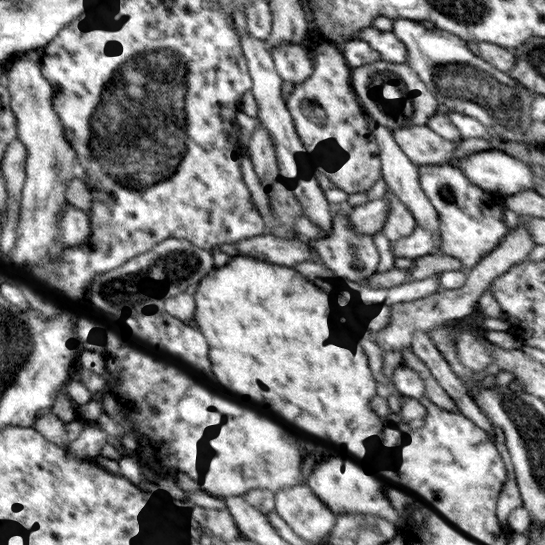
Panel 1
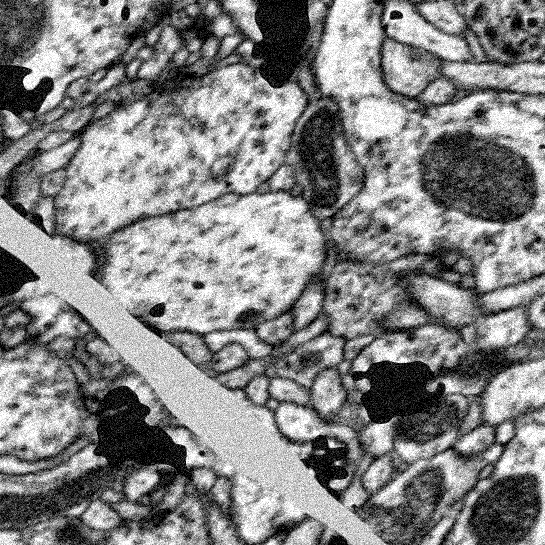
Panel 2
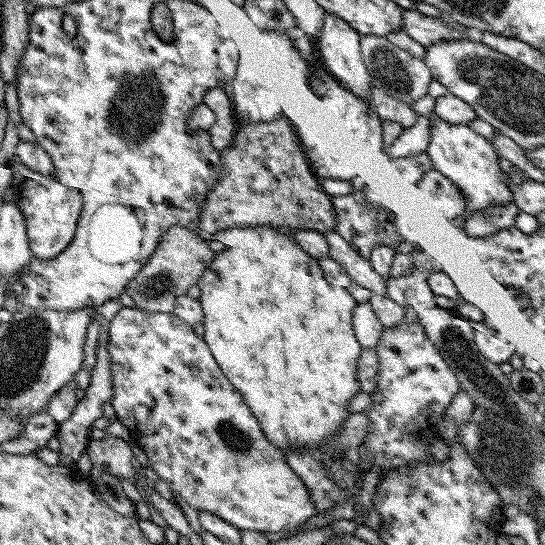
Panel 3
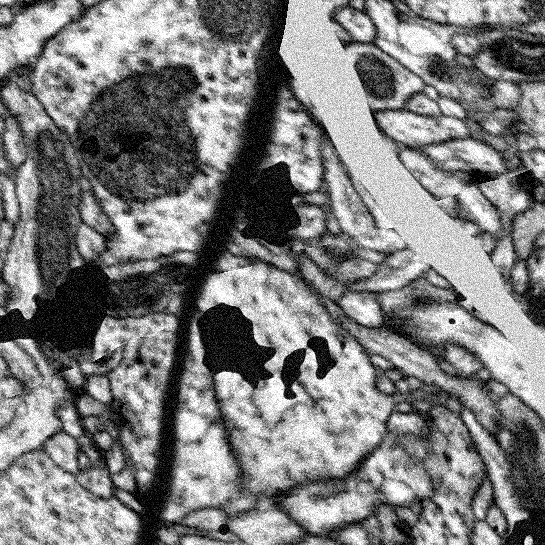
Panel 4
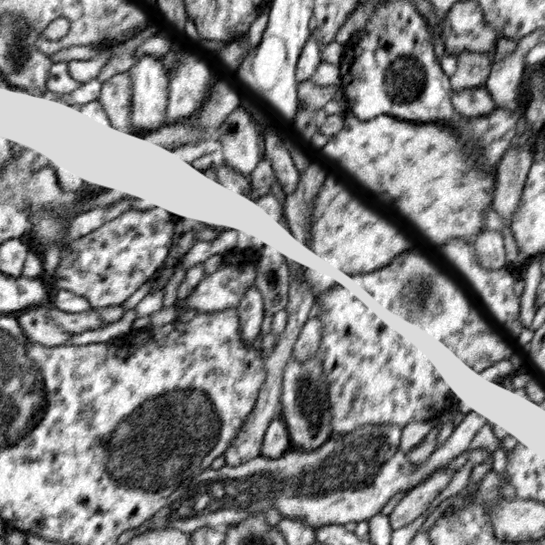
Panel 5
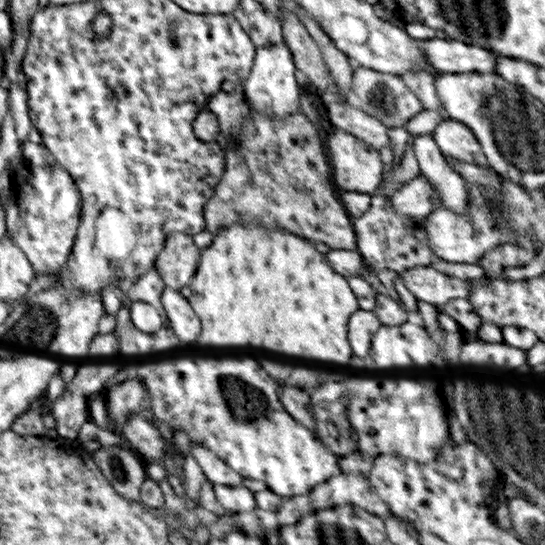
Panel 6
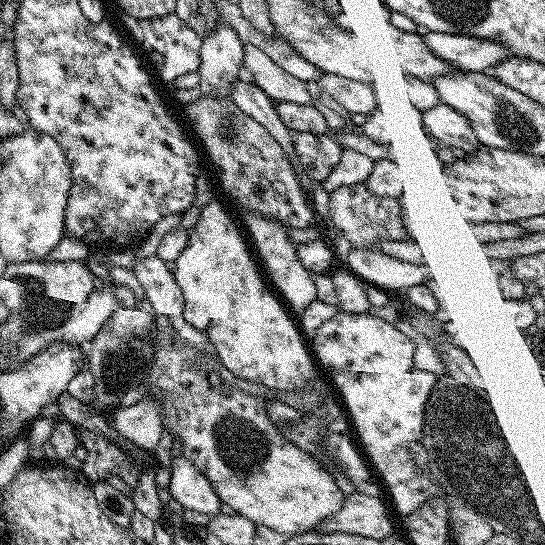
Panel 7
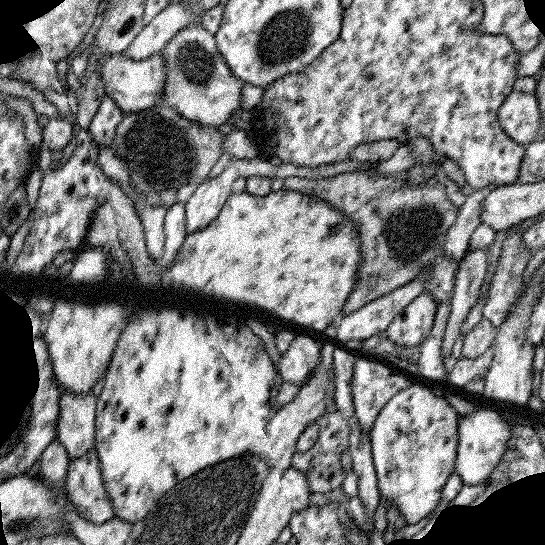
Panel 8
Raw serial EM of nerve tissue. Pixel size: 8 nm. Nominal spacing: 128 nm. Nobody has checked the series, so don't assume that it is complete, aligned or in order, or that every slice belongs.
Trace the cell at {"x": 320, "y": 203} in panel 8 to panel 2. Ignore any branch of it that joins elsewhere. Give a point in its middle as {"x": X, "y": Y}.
{"x": 240, "y": 261}

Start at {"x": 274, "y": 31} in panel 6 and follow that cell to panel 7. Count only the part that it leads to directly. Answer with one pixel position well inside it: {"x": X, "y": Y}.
{"x": 193, "y": 5}

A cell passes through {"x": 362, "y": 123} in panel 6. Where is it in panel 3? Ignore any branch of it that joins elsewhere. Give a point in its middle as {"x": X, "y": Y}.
{"x": 388, "y": 109}

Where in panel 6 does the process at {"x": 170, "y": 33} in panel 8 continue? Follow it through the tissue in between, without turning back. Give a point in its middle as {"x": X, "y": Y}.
{"x": 14, "y": 274}

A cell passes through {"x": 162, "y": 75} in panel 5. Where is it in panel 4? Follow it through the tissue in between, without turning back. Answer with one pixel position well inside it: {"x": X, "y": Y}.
{"x": 467, "y": 154}

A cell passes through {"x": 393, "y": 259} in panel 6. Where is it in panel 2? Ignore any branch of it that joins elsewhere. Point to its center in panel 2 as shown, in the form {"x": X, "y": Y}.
{"x": 301, "y": 365}

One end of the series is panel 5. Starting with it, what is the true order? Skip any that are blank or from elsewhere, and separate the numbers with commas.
5, 4, 1, 2, 3, 6, 7, 8

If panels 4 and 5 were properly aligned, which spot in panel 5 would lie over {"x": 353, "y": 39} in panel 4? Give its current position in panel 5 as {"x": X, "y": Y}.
{"x": 29, "y": 247}

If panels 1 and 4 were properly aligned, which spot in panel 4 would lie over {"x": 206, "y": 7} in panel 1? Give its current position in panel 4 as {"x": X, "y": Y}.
{"x": 215, "y": 27}

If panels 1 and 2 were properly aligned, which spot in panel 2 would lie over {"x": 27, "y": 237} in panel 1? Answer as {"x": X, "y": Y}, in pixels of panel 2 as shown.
{"x": 400, "y": 45}

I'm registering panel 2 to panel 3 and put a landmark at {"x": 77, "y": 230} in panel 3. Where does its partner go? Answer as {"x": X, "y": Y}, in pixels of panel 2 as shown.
{"x": 392, "y": 83}

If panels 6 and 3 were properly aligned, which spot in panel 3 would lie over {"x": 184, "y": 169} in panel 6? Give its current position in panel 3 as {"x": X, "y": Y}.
{"x": 168, "y": 162}

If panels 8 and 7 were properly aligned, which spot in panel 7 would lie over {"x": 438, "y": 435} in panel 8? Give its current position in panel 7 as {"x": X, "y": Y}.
{"x": 501, "y": 158}

